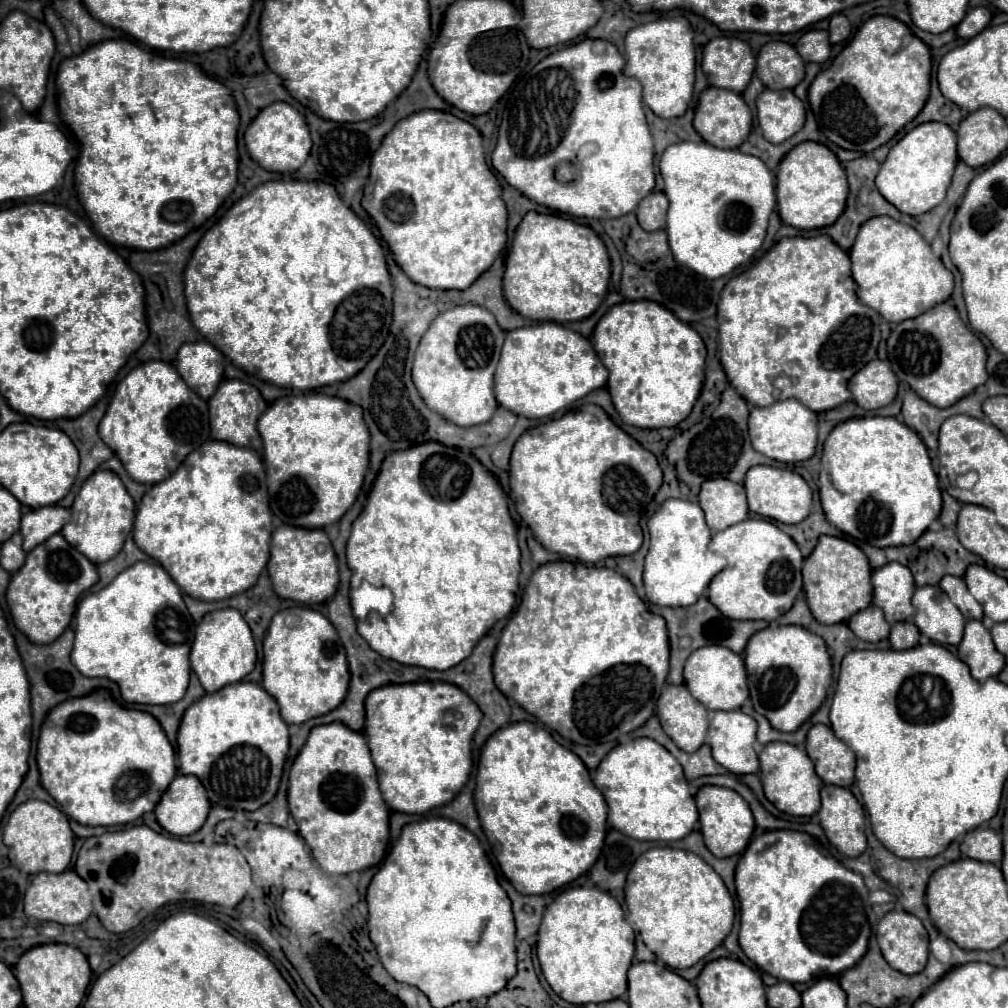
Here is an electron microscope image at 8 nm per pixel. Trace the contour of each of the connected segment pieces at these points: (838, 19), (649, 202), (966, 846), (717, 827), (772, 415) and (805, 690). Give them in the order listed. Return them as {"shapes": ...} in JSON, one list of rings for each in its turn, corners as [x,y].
{"shapes":[[[[843,13],[833,15],[831,21],[829,21],[829,37],[831,37],[831,43],[835,45],[835,43],[845,41],[849,37],[849,33],[851,33],[851,25],[849,25],[847,17]]],[[[649,193],[637,207],[639,225],[645,231],[657,231],[665,227],[667,217],[667,197],[663,193]]],[[[977,827],[965,835],[965,839],[961,843],[961,853],[969,859],[999,865],[1003,859],[1001,835],[989,827]]],[[[701,787],[697,797],[697,809],[699,809],[699,823],[701,823],[701,833],[705,839],[707,849],[715,857],[731,857],[739,855],[747,849],[749,839],[755,829],[755,819],[749,809],[749,805],[743,801],[743,797],[731,789],[725,787]]],[[[797,399],[777,401],[769,407],[755,407],[749,417],[749,437],[755,451],[781,461],[797,463],[807,461],[815,455],[817,449],[817,413],[807,409]]],[[[799,625],[765,627],[753,633],[743,657],[753,707],[769,719],[773,729],[797,731],[821,707],[831,685],[831,657],[819,635]]]]}

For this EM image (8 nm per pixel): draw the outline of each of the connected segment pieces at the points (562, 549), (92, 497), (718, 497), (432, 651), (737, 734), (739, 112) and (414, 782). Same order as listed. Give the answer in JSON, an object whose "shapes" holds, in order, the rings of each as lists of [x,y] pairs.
{"shapes":[[[[583,405],[581,409],[575,411],[567,411],[563,417],[559,419],[551,419],[547,423],[541,423],[529,431],[525,431],[511,453],[511,469],[509,469],[509,477],[511,477],[511,499],[515,501],[517,513],[523,517],[523,521],[531,527],[531,531],[535,529],[535,539],[549,551],[565,555],[565,557],[575,557],[580,562],[586,564],[594,564],[601,559],[607,557],[621,557],[621,555],[631,555],[635,553],[641,543],[643,543],[643,531],[639,527],[639,519],[641,513],[645,511],[645,507],[649,505],[649,501],[655,497],[657,489],[661,487],[661,469],[657,465],[657,459],[651,451],[643,449],[635,439],[631,439],[625,431],[621,431],[609,417],[607,413],[599,407],[599,405]]],[[[97,469],[83,483],[79,495],[75,497],[71,515],[73,515],[73,519],[61,531],[65,541],[69,545],[73,545],[75,549],[79,549],[79,553],[83,553],[91,563],[99,565],[103,561],[109,561],[111,557],[115,557],[121,551],[125,537],[133,529],[135,503],[133,503],[131,495],[127,493],[125,485],[121,483],[121,479],[113,471]]],[[[711,479],[701,485],[699,505],[713,531],[723,531],[749,517],[745,487],[727,479]]],[[[429,441],[427,445],[417,445],[407,451],[395,451],[385,457],[381,471],[377,475],[367,497],[366,505],[361,515],[353,521],[351,537],[347,541],[347,565],[351,569],[351,587],[355,589],[357,583],[369,581],[373,585],[387,585],[395,595],[395,611],[389,617],[377,617],[373,615],[369,621],[361,621],[357,625],[359,635],[375,649],[381,657],[399,661],[403,665],[419,665],[425,669],[439,669],[447,671],[455,665],[459,665],[465,657],[471,655],[473,647],[479,643],[479,639],[503,617],[507,617],[515,605],[515,593],[519,585],[519,571],[521,553],[517,539],[517,525],[514,523],[505,501],[505,495],[497,483],[497,479],[465,449],[455,449],[447,445],[439,445],[435,441]]],[[[735,709],[735,711],[713,711],[705,743],[711,745],[715,761],[719,765],[723,765],[727,771],[731,771],[735,775],[757,773],[759,771],[759,757],[757,757],[757,753],[753,749],[755,731],[757,731],[755,719],[749,717],[749,715],[745,715],[739,709]]],[[[707,87],[701,97],[699,97],[699,105],[695,109],[695,119],[693,119],[693,127],[699,131],[699,135],[709,143],[715,145],[719,149],[735,149],[739,147],[749,131],[751,131],[751,109],[747,107],[747,103],[743,101],[741,95],[731,93],[729,89],[715,89],[715,87]]],[[[407,683],[407,685],[383,685],[373,689],[365,701],[365,729],[363,735],[371,749],[373,763],[377,767],[379,789],[385,803],[393,811],[401,813],[425,813],[433,807],[449,803],[469,779],[467,775],[467,731],[473,739],[479,727],[481,713],[467,693],[449,683]]]]}

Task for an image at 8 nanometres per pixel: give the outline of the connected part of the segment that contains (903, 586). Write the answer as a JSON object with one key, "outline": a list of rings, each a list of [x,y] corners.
{"outline":[[[891,563],[885,565],[883,569],[875,569],[871,583],[873,583],[873,603],[879,609],[883,609],[891,625],[907,621],[915,615],[915,607],[911,603],[915,581],[905,565]]]}

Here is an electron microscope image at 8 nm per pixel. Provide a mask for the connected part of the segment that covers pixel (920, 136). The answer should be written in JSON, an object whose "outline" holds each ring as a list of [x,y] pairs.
{"outline":[[[923,123],[909,131],[881,163],[881,171],[875,185],[883,197],[895,205],[901,213],[921,215],[937,207],[951,185],[951,177],[957,165],[957,137],[945,123]]]}

